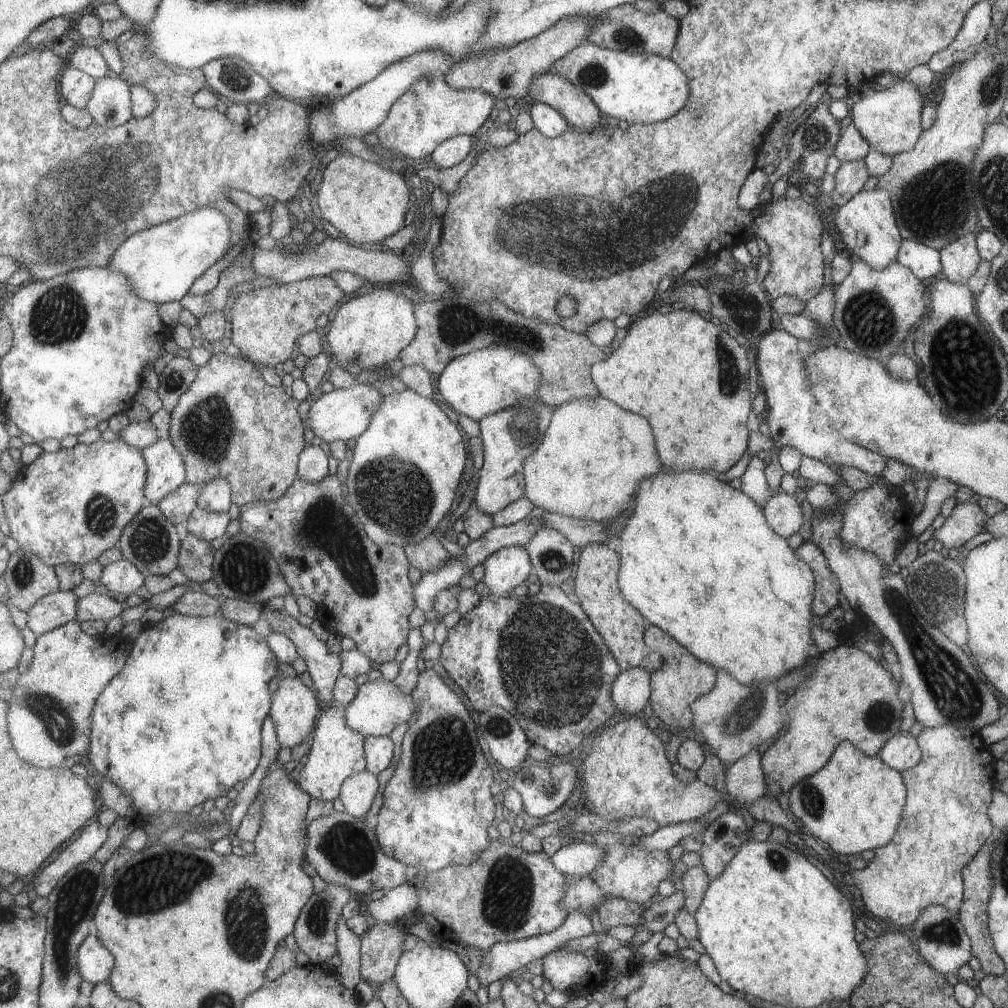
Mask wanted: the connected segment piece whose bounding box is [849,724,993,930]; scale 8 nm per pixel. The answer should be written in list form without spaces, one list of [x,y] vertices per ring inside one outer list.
[[[953,724],[934,728],[924,727],[916,737],[916,744],[920,746],[920,763],[916,767],[900,772],[907,794],[899,816],[897,828],[895,828],[895,834],[893,834],[888,844],[872,850],[873,858],[863,866],[862,870],[852,870],[849,872],[853,883],[861,891],[861,901],[863,901],[865,909],[873,917],[899,926],[902,930],[907,929],[907,925],[913,924],[917,916],[920,915],[920,912],[929,905],[943,906],[948,912],[958,911],[964,900],[964,868],[976,856],[976,853],[980,851],[981,846],[987,842],[987,838],[990,839],[993,836],[993,826],[989,821],[989,816],[987,816],[987,806],[991,802],[991,792],[993,792],[993,756],[991,756],[990,750],[987,750],[987,746],[985,746],[983,740],[980,738],[978,730],[968,727],[959,729]]]

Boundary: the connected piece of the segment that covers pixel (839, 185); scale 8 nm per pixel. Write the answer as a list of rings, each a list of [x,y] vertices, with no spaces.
[[[862,159],[841,163],[833,176],[836,184],[830,196],[837,207],[845,205],[855,194],[858,194],[869,178]]]

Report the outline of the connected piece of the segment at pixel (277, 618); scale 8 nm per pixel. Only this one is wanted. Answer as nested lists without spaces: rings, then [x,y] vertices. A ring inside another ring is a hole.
[[[264,606],[260,618],[265,619],[273,631],[283,633],[284,636],[287,636],[292,641],[292,644],[296,646],[296,652],[300,654],[298,658],[301,658],[305,665],[307,665],[312,687],[317,692],[318,700],[321,700],[323,708],[332,704],[332,689],[334,688],[335,680],[340,676],[341,669],[338,654],[329,652],[326,642],[317,640],[309,628],[301,626],[296,619],[290,618],[288,615],[279,615],[278,611],[271,611]]]

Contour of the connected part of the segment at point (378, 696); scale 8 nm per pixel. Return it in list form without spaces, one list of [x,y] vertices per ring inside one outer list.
[[[378,679],[373,682],[365,682],[357,687],[355,697],[343,708],[344,722],[347,728],[365,736],[388,736],[396,724],[406,722],[411,716],[410,694],[401,694],[392,682]]]

